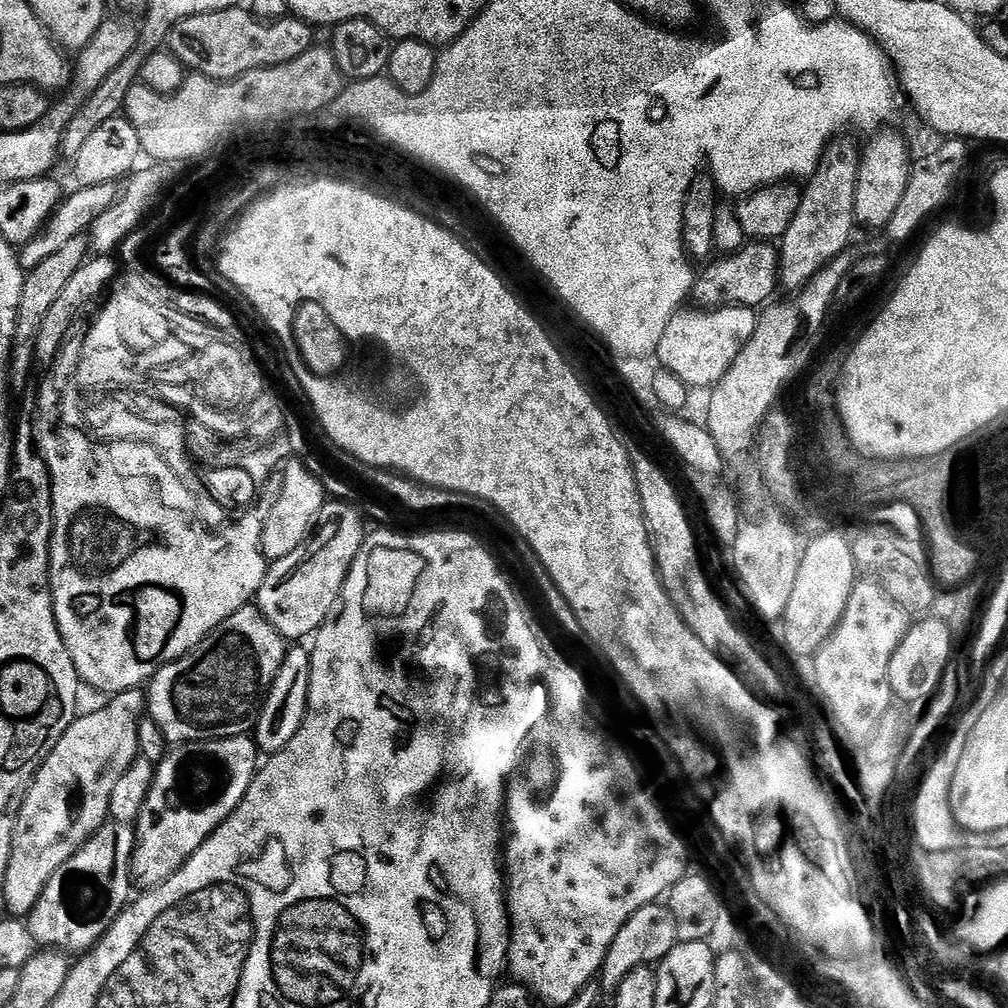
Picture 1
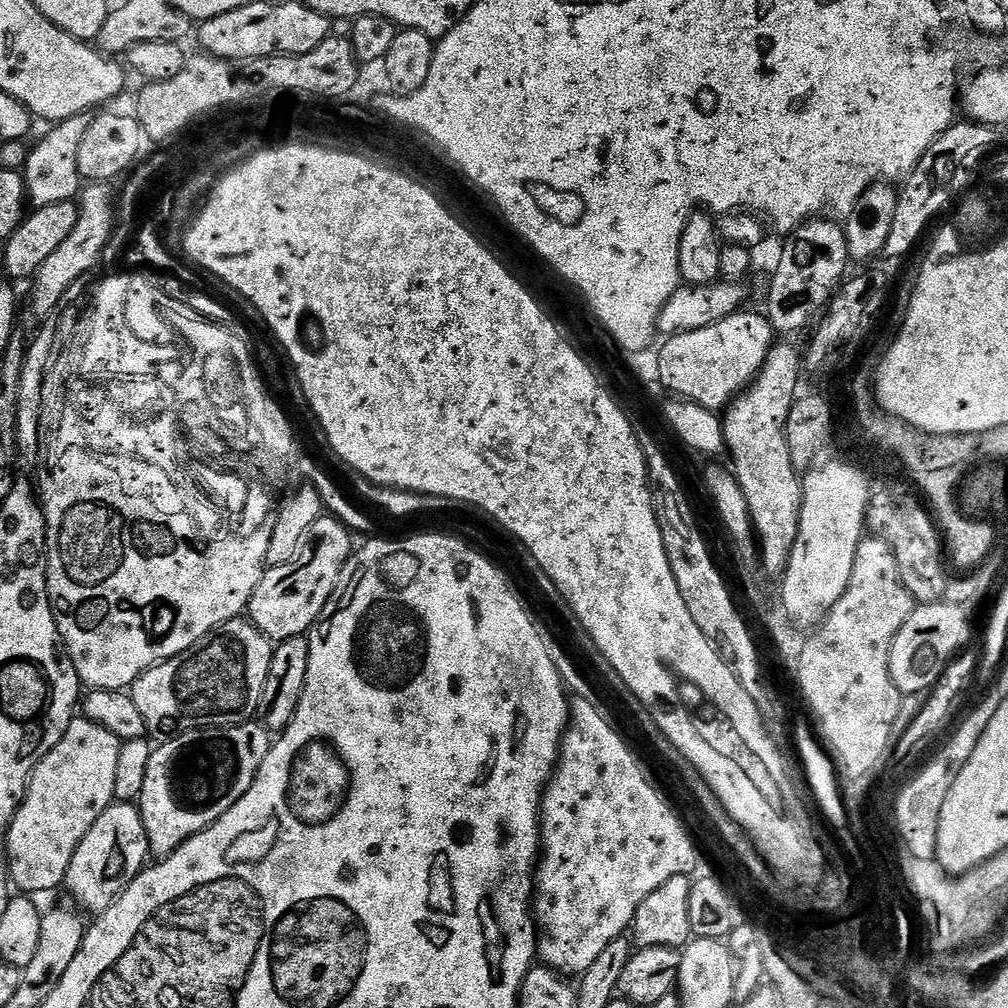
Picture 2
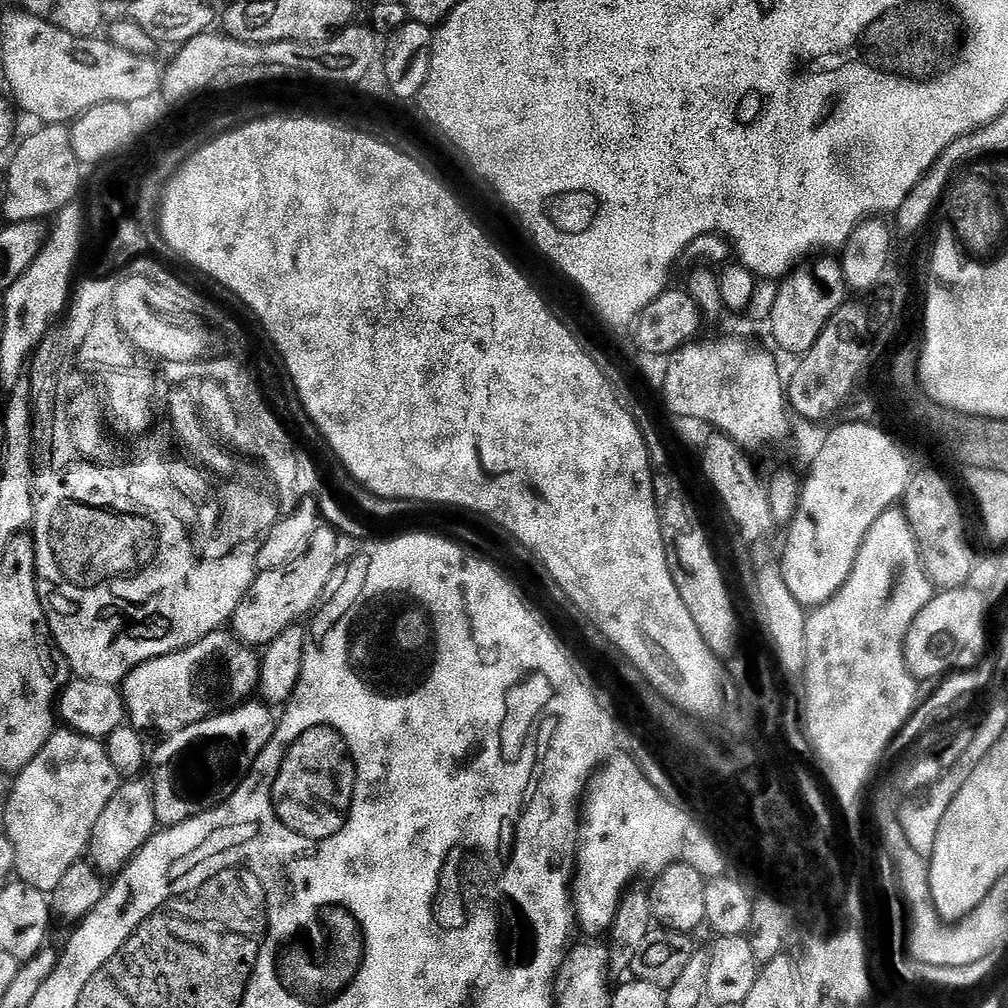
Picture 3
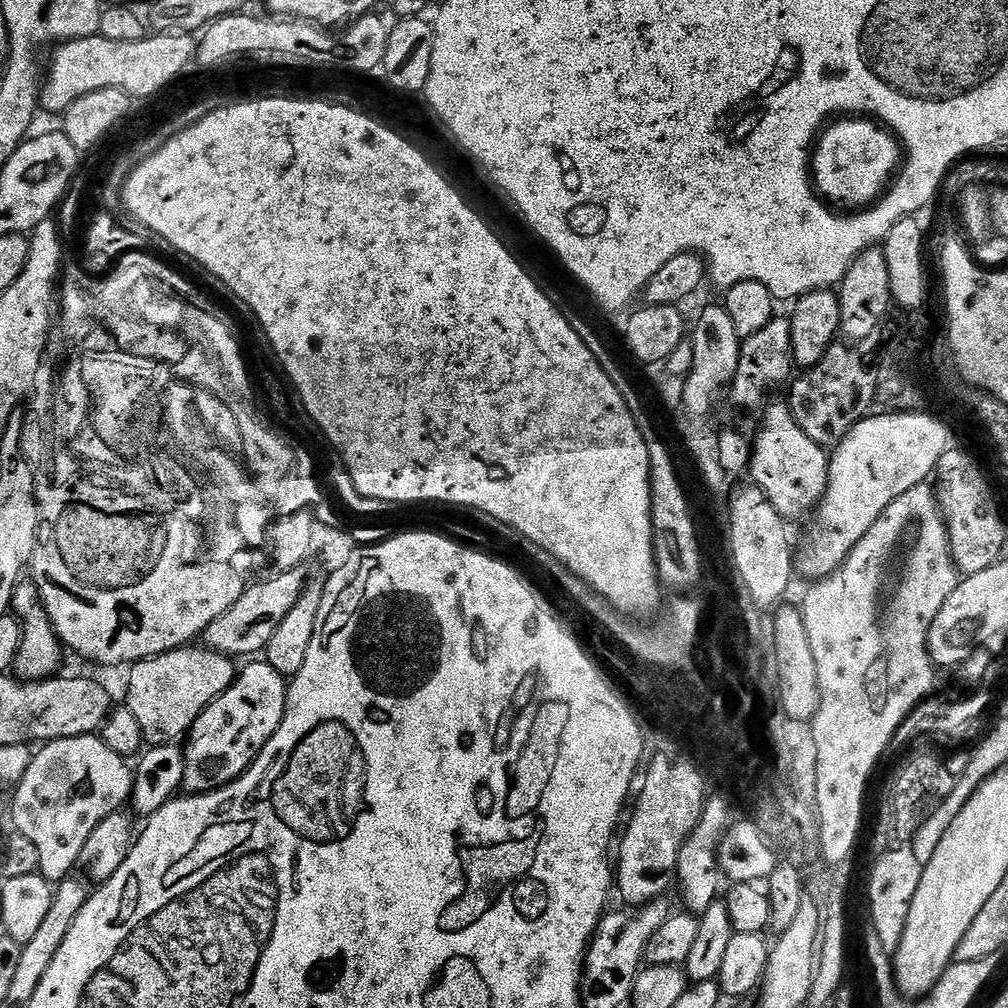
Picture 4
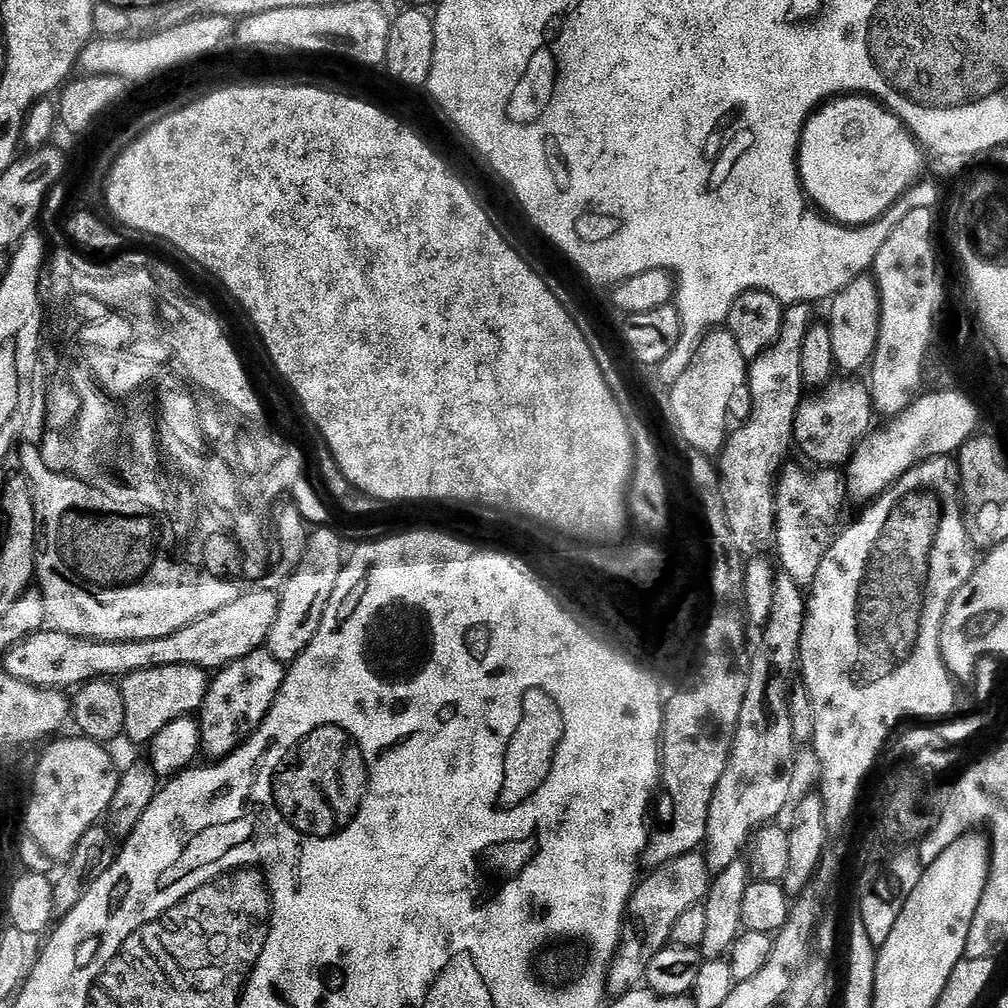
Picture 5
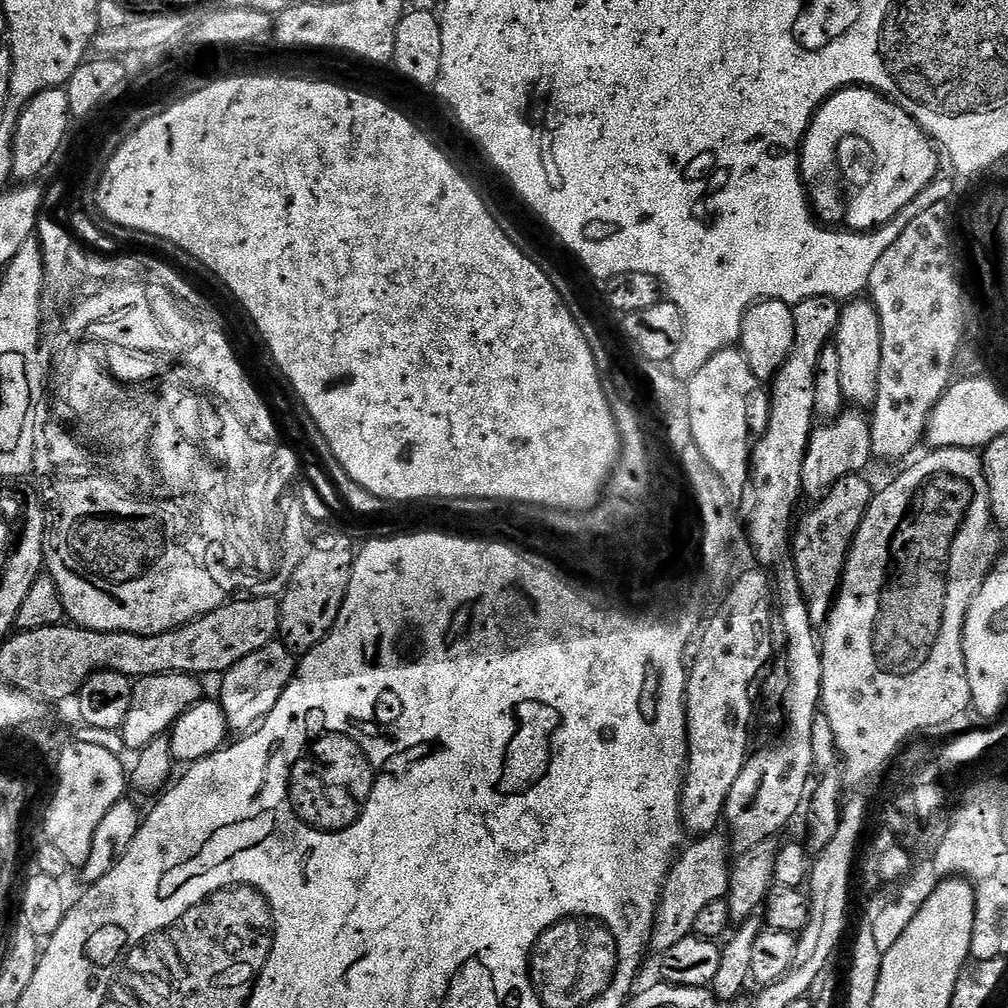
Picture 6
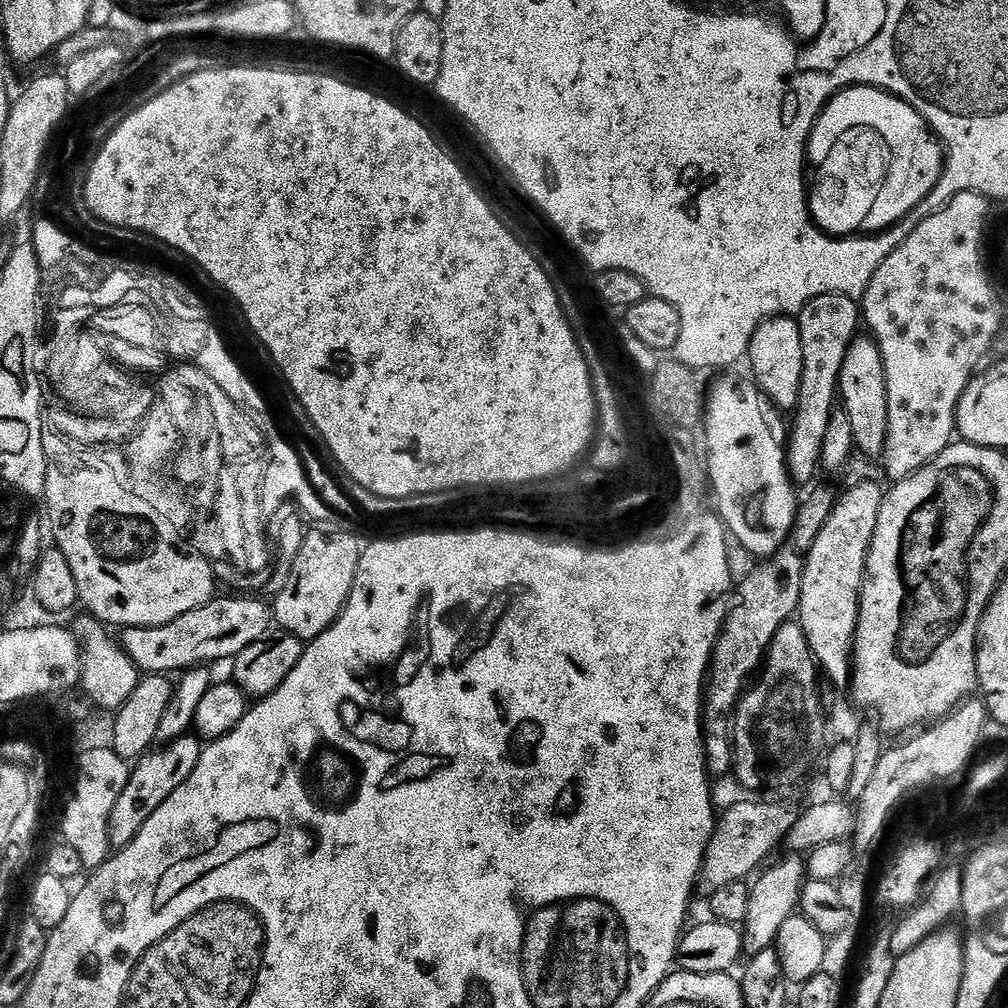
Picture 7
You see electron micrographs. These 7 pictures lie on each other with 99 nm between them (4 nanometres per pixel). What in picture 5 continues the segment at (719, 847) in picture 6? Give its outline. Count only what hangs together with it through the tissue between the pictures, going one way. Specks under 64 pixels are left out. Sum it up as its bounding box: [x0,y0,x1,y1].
[607,850,710,998]

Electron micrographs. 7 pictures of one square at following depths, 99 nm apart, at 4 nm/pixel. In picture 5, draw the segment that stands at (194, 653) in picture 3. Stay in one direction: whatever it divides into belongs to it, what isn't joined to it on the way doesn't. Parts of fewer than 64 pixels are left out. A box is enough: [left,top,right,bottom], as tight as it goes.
[122,666,210,745]

